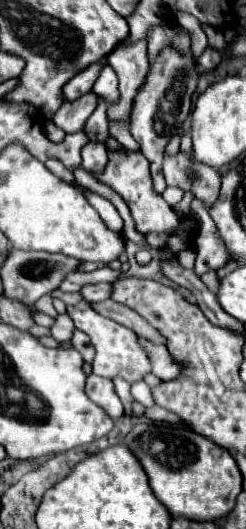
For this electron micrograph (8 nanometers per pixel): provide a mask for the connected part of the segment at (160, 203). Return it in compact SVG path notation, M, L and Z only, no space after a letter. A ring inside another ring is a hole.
M119 149L119 151L107 151L107 167L101 173L91 173L97 181L101 181L103 185L111 187L115 193L119 193L123 197L123 201L127 203L131 217L137 225L139 233L147 233L147 231L171 231L175 229L181 219L177 219L177 215L173 213L173 209L163 201L161 195L157 195L151 187L151 175L149 175L149 163L147 159L139 153L139 151L129 151L129 149Z

